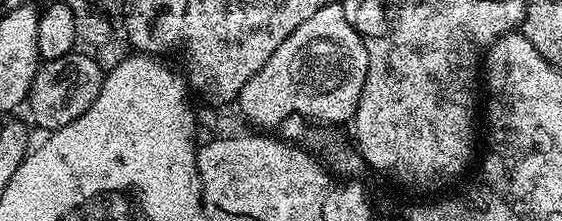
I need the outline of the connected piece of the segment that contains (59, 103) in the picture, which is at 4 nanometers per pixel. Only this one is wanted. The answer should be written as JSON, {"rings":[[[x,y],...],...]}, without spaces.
{"rings":[[[73,53],[66,57],[41,62],[38,73],[32,82],[32,88],[26,100],[32,106],[32,119],[44,130],[51,133],[78,121],[98,97],[104,84],[105,68],[100,68],[88,55]]]}

